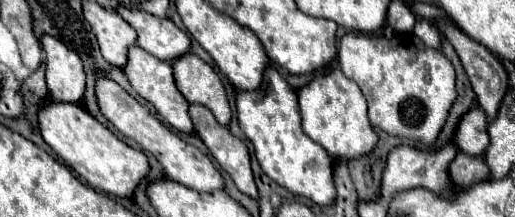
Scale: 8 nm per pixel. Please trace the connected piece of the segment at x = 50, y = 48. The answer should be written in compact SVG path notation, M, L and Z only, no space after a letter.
M42 39L46 55L46 83L54 101L80 103L86 89L86 73L82 61L58 39Z

